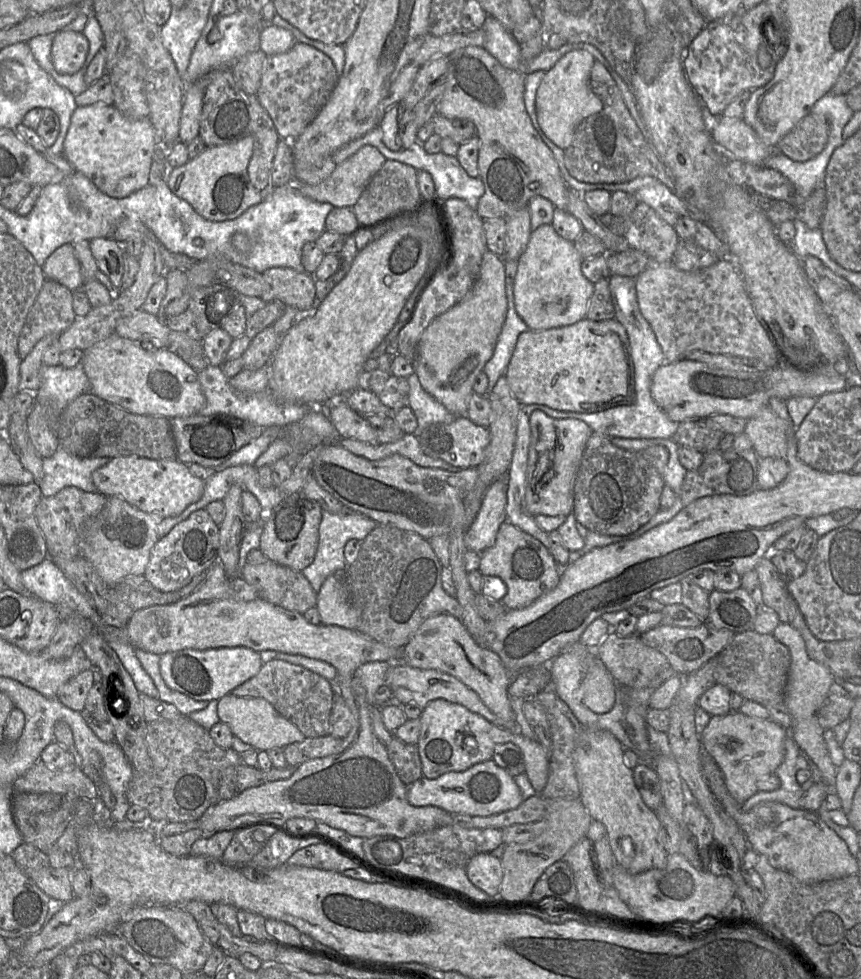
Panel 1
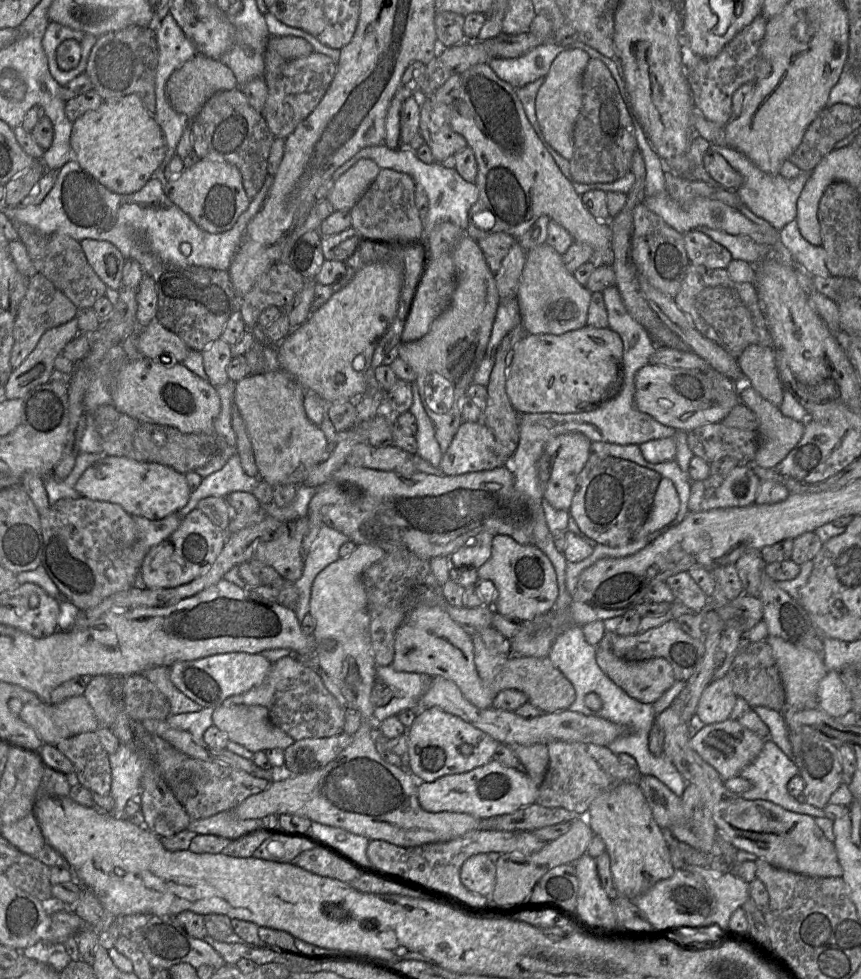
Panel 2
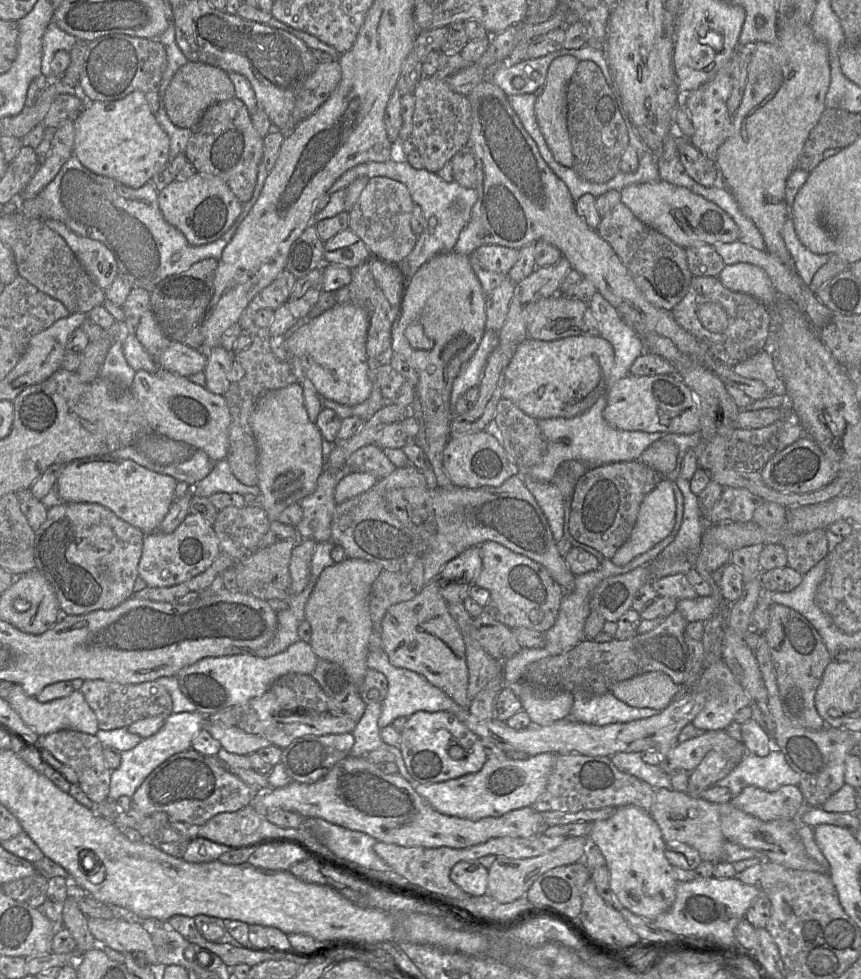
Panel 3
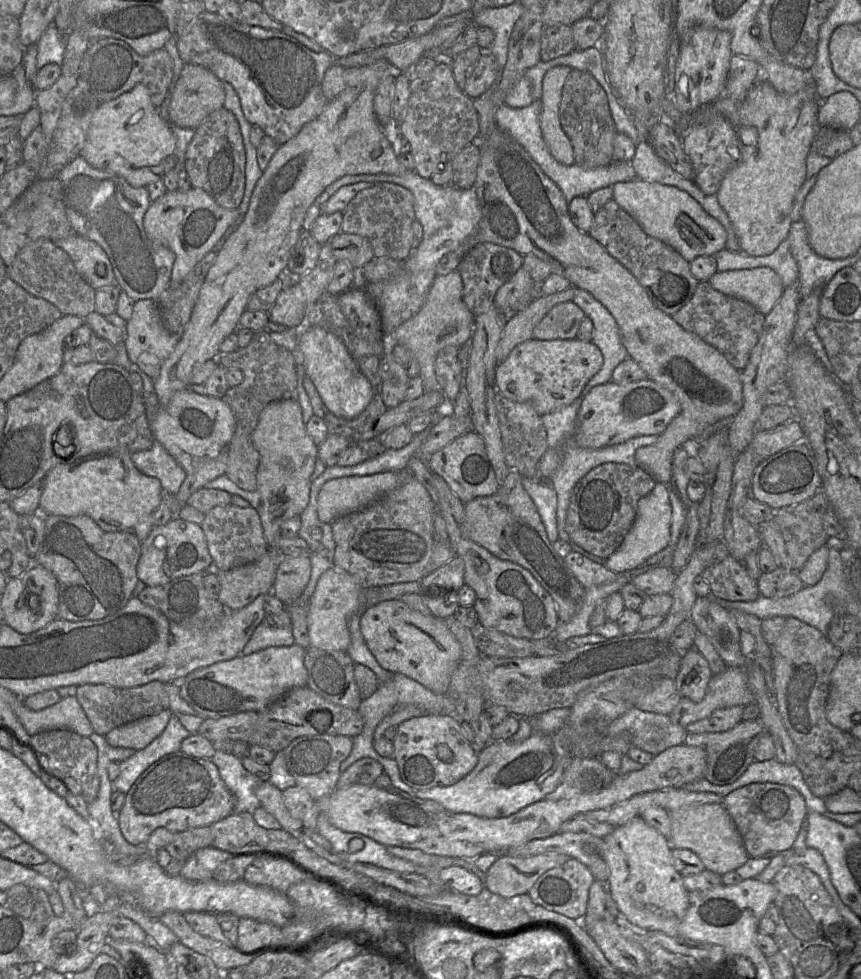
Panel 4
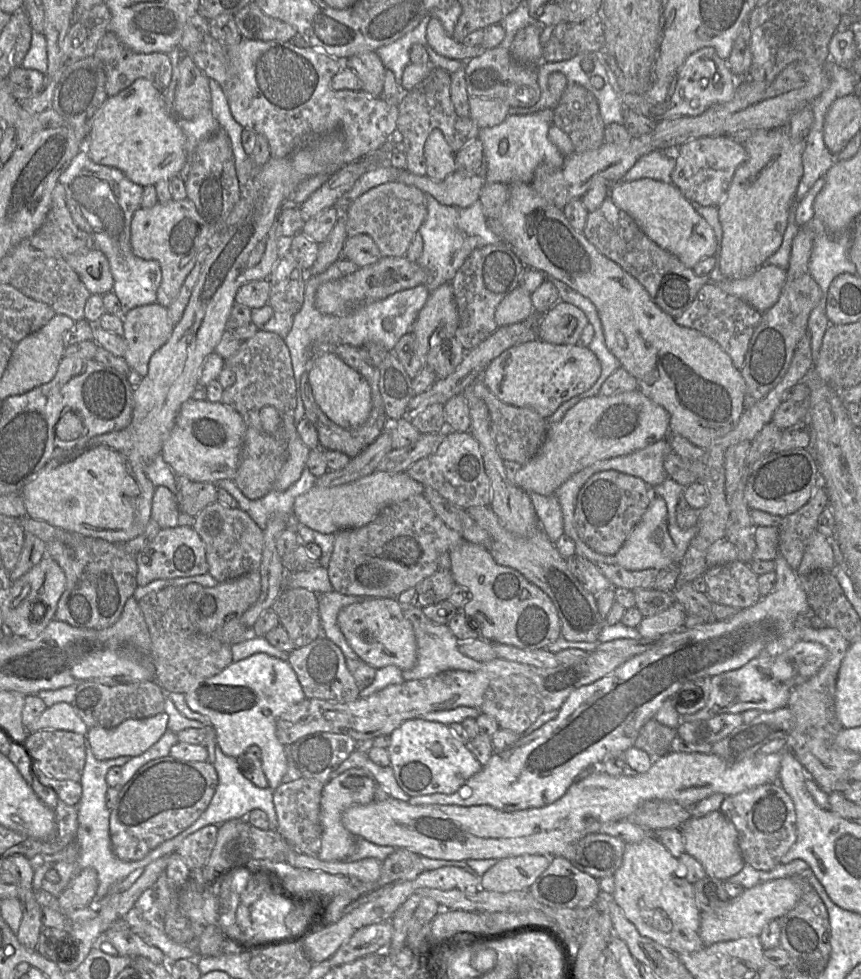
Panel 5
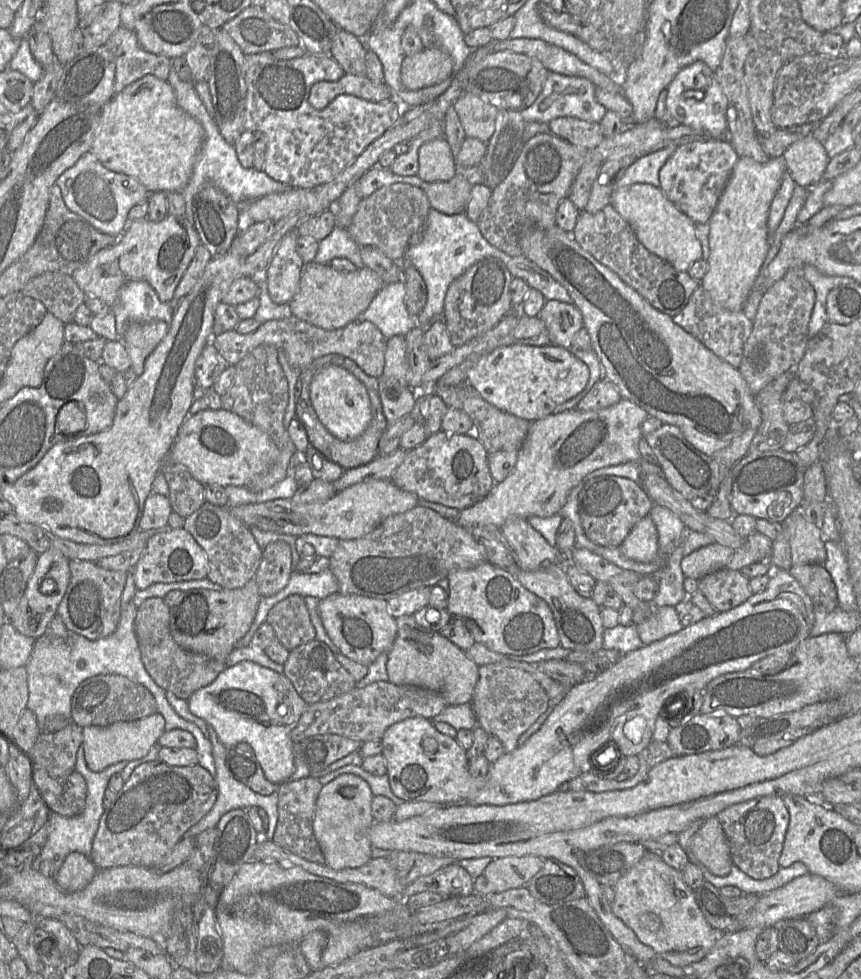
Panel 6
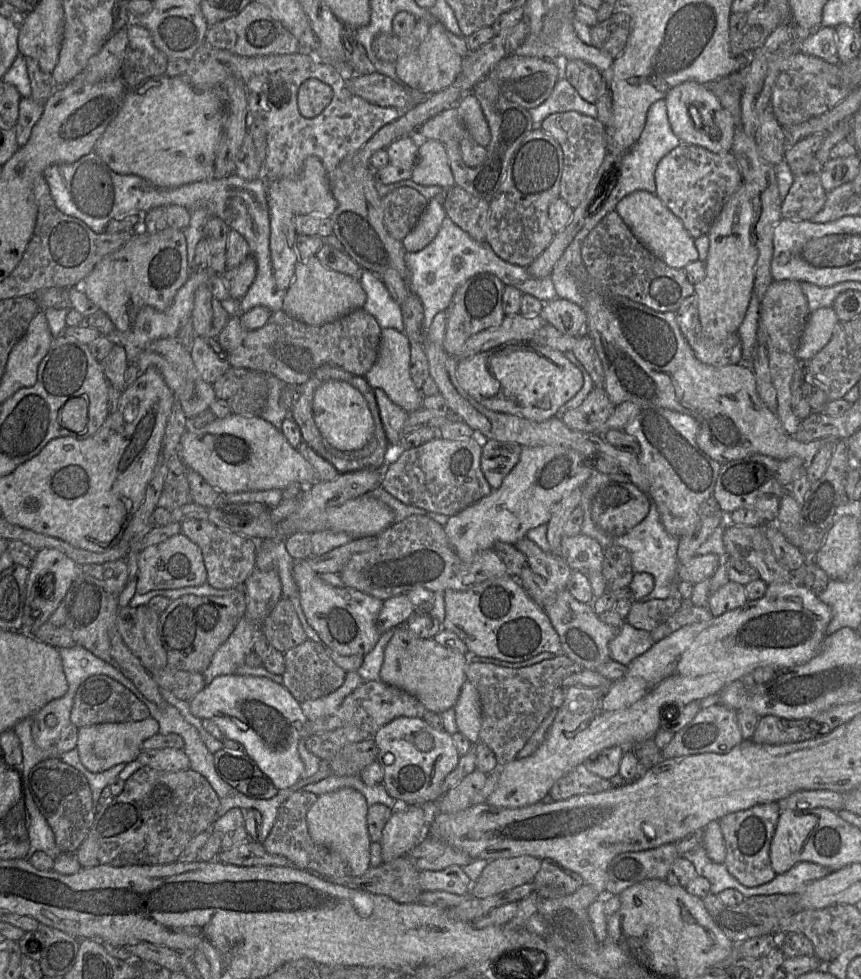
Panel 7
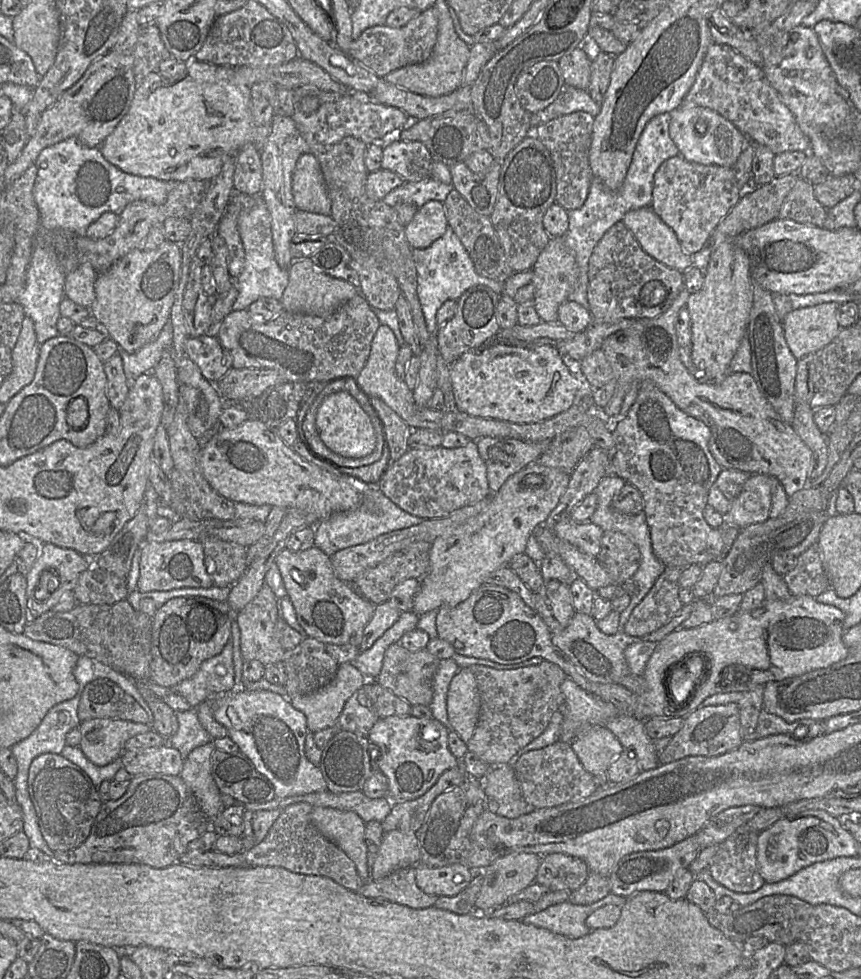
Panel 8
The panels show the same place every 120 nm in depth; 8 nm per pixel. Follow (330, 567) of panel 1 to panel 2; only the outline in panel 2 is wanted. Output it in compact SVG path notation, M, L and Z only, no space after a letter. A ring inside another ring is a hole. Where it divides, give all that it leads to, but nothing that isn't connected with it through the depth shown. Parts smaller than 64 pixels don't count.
M326 524L320 528L318 536L304 557L304 568L301 577L295 582L299 598L294 608L298 621L301 623L309 613L312 584L316 576L329 564L337 561L340 547L348 542L349 537Z

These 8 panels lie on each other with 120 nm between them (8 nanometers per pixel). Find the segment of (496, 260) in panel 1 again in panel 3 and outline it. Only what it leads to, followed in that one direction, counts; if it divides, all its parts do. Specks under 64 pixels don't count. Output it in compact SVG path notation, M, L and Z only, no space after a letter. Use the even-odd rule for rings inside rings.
M454 251L441 253L424 263L407 280L400 313L392 326L393 352L403 355L419 375L417 395L424 416L427 457L437 485L442 488L454 486L443 465L443 452L451 437L450 425L455 415L450 402L452 384L462 366L475 353L485 333L485 306L486 296L471 267L469 256ZM414 321L423 325L425 336L432 342L429 350L413 348L406 338L405 330Z

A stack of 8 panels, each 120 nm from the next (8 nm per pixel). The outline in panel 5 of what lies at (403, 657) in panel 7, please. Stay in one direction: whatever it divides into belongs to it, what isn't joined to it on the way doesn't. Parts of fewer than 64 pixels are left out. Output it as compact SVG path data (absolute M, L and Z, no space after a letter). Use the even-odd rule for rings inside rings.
M402 608L403 616L408 619L414 629L417 643L417 660L415 665L402 671L404 681L419 680L437 675L449 670L474 672L480 669L482 663L464 656L458 650L457 638L448 625L441 625L431 621L422 611L422 608Z

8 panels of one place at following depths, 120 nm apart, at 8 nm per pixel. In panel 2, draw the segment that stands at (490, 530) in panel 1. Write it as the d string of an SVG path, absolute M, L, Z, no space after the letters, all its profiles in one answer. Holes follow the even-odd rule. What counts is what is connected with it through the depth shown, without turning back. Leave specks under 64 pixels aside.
M481 532L468 543L457 549L449 557L453 568L475 568L482 566L491 556L491 544L494 535Z

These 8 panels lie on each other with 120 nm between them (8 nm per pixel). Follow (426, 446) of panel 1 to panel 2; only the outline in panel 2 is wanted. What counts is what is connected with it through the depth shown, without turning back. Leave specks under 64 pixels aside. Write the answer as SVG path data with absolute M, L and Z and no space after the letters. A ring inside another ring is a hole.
M464 421L442 454L439 468L446 476L487 471L509 465L486 424Z

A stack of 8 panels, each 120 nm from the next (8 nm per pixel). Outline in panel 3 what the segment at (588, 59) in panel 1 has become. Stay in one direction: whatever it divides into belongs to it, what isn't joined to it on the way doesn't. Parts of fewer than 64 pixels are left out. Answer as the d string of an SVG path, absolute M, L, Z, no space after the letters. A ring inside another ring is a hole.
M564 55L554 59L549 65L546 83L541 95L535 103L535 115L544 139L555 160L563 166L572 167L573 153L567 126L567 86L579 60L572 55Z

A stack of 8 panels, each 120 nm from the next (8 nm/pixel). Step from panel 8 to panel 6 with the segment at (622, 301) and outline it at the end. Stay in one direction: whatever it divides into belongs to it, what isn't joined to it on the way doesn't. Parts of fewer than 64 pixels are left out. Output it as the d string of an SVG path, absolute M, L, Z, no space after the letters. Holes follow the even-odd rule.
M611 204L594 214L581 211L571 235L584 250L615 272L654 308L672 318L683 310L700 286L700 281L693 279L687 272L678 271L669 262L650 252Z

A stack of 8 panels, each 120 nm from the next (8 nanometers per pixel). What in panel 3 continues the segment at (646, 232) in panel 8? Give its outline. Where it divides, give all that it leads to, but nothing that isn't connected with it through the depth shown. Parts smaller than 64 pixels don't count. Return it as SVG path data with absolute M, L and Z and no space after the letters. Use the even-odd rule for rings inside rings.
M658 180L627 186L620 193L621 202L640 221L683 248L699 244L714 246L717 243L731 243L739 239L739 228L728 213L683 186Z

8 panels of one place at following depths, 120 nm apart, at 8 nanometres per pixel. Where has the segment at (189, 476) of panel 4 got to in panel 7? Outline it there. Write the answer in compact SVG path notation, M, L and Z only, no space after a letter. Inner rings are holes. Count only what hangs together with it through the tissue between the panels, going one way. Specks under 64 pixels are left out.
M230 414L222 419L217 418L202 428L188 428L181 437L178 456L187 469L199 474L209 485L223 494L270 489L283 490L293 482L312 485L317 481L317 473L312 465L289 444L280 430L261 417Z

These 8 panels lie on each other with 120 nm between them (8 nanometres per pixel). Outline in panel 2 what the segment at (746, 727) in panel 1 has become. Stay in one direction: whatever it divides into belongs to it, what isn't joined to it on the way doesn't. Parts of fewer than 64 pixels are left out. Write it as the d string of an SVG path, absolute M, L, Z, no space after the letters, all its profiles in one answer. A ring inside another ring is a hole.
M731 718L713 724L705 725L693 738L690 747L719 773L726 781L739 776L740 771L749 765L759 755L765 741L756 733L742 726L738 720Z

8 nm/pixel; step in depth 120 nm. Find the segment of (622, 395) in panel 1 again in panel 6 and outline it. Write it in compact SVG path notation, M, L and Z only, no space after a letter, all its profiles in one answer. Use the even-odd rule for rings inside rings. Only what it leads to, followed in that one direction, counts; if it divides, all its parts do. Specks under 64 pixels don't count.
M551 343L546 346L512 344L481 356L468 371L466 382L496 408L535 422L581 393L589 375L588 366L567 348Z

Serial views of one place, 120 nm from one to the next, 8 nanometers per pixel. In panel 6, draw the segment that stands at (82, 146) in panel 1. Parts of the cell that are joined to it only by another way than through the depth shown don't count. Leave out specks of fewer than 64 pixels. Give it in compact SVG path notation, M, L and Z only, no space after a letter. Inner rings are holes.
M145 75L102 107L89 151L110 171L136 178L149 193L181 192L191 177L204 137L201 124L178 106L168 81Z

